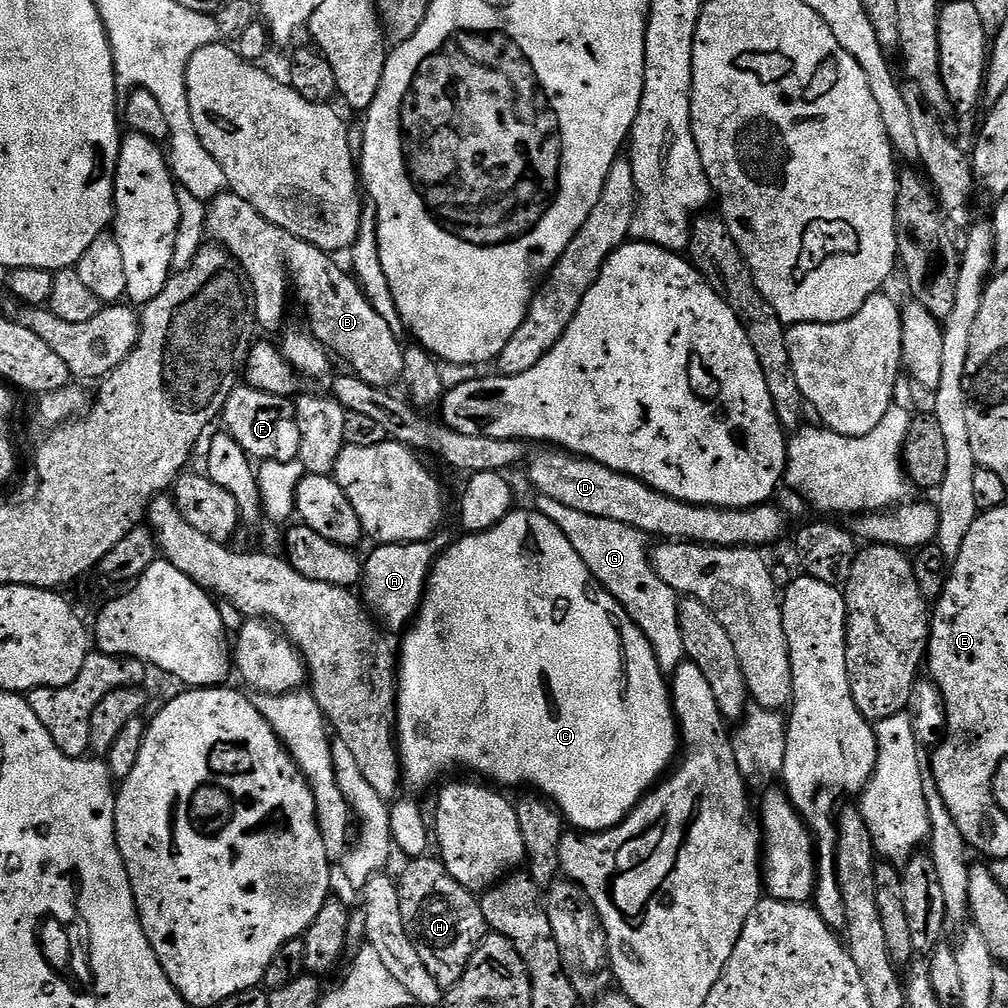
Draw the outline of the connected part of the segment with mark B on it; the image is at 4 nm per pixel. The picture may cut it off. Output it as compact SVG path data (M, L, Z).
M225 190L207 205L206 224L204 230L207 239L213 245L225 248L236 261L240 263L240 271L246 277L246 283L250 289L250 303L254 309L254 320L257 325L264 328L276 328L284 320L288 312L288 295L293 292L298 303L304 307L304 316L308 319L307 331L311 332L319 344L324 345L329 353L341 356L349 364L351 371L362 382L370 382L370 386L391 389L392 384L401 383L402 358L405 345L402 340L394 336L389 323L374 310L374 306L365 296L362 288L357 283L356 277L351 271L339 268L333 257L323 252L318 246L314 246L305 240L299 240L294 234L274 226L250 202L238 198L232 191Z

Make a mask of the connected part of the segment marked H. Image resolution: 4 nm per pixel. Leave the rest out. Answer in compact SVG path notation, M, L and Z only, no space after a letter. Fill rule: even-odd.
M435 855L417 856L407 863L404 873L398 876L398 896L406 934L416 944L426 970L432 972L436 980L458 981L486 935L479 899L463 888L446 870L443 860Z

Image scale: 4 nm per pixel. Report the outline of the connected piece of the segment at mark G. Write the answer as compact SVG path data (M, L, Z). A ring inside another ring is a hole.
M540 496L537 501L537 504L534 504L535 511L550 518L550 522L554 522L554 526L558 526L562 534L566 534L570 546L578 550L578 558L586 562L592 577L624 607L628 617L638 626L638 630L642 630L642 634L654 650L656 661L662 671L665 674L675 673L686 660L682 646L682 630L678 626L678 606L681 597L670 586L666 586L666 582L662 582L662 578L658 578L658 574L652 568L649 537L634 526L626 526L626 522L614 522L611 518L594 518L594 514L582 514L582 510L570 510L570 506L562 506L562 502L554 502L554 498Z

